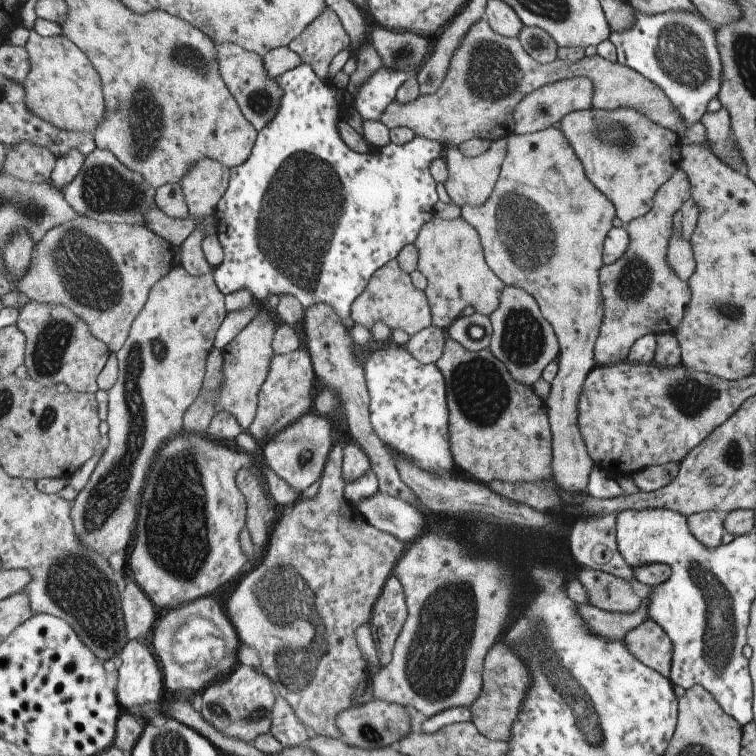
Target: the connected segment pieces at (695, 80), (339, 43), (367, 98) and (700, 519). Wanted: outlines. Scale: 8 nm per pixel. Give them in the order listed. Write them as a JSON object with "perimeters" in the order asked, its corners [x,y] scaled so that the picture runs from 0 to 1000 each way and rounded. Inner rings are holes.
{"perimeters":[[[[889,15],[866,20],[841,17],[839,34],[824,44],[807,44],[816,81],[831,86],[870,112],[898,146],[906,165],[927,159],[934,140],[954,115],[955,86],[946,49],[947,36],[926,19]]],[[[434,11],[403,34],[380,62],[397,74],[399,83],[410,86],[421,103],[439,110],[434,99],[437,81],[463,61],[464,53],[447,20]]],[[[505,87],[476,115],[464,143],[471,143],[480,159],[501,159],[513,138],[524,131],[526,118],[537,108],[541,97]]],[[[947,676],[918,679],[909,685],[909,694],[929,722],[943,726],[955,720],[960,701],[952,680]]]]}

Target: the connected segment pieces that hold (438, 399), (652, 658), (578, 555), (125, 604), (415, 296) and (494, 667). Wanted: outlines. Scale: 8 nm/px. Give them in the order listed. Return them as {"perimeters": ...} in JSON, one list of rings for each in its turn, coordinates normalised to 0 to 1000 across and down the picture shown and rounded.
{"perimeters":[[[[534,458],[525,459],[521,462],[512,462],[492,466],[487,479],[481,481],[480,487],[483,495],[483,504],[485,508],[485,517],[491,529],[488,534],[488,546],[491,562],[493,563],[496,575],[501,579],[504,586],[508,586],[521,602],[532,603],[545,612],[548,612],[553,619],[567,624],[569,627],[577,627],[579,622],[593,622],[597,627],[602,622],[602,608],[597,597],[597,571],[594,570],[594,542],[591,536],[591,505],[589,504],[587,496],[583,493],[583,489],[577,484],[575,480],[558,481],[553,479],[537,462]]],[[[854,820],[825,841],[824,848],[847,876],[885,897],[890,852],[872,825]]],[[[806,680],[802,683],[784,683],[762,690],[754,704],[754,730],[762,738],[767,749],[778,750],[790,755],[802,755],[807,759],[813,759],[816,763],[824,765],[832,770],[843,767],[836,749],[821,734],[816,724],[815,709],[815,680]]],[[[177,766],[167,770],[160,795],[163,821],[169,848],[188,848],[208,821],[210,808]]],[[[526,343],[515,344],[504,352],[487,372],[481,386],[466,401],[464,419],[467,425],[488,438],[496,426],[508,426],[517,437],[534,437],[541,444],[571,430],[570,407],[561,385],[553,384],[544,372],[544,365],[534,360]]],[[[664,844],[646,861],[639,881],[639,909],[635,921],[620,937],[623,955],[635,971],[648,979],[672,981],[677,956],[688,939],[689,929],[704,905],[697,881],[669,853]]]]}

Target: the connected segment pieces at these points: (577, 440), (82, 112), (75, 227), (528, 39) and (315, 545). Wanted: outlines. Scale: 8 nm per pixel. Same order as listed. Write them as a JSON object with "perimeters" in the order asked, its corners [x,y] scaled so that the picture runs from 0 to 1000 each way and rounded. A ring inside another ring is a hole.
{"perimeters":[[[[730,165],[729,168],[709,173],[708,176],[684,179],[679,175],[673,179],[671,183],[671,202],[668,204],[659,238],[656,239],[648,262],[639,271],[631,274],[614,271],[610,275],[610,287],[632,307],[643,347],[653,358],[653,362],[656,362],[669,378],[675,377],[676,380],[694,384],[698,389],[702,389],[704,394],[709,396],[718,419],[731,431],[731,438],[739,452],[739,470],[735,476],[739,488],[734,501],[729,505],[729,515],[722,526],[721,536],[725,541],[724,549],[726,550],[729,574],[731,575],[731,607],[729,615],[733,638],[735,638],[738,646],[743,644],[753,652],[775,652],[779,627],[786,615],[766,565],[766,529],[778,493],[790,483],[787,479],[786,462],[798,425],[798,392],[792,380],[792,357],[799,349],[798,323],[804,306],[811,300],[810,291],[812,291],[815,286],[813,272],[810,270],[810,266],[780,241],[780,237],[774,229],[774,222],[770,220],[770,214],[767,214],[765,205],[751,188],[751,184],[743,177],[738,165]]],[[[45,38],[38,41],[38,52],[32,62],[38,71],[40,90],[29,111],[33,119],[32,138],[36,144],[45,153],[58,157],[75,171],[123,176],[135,161],[139,149],[136,111],[127,89],[122,85],[116,73],[87,48],[79,45],[63,50],[53,48]]],[[[106,284],[62,304],[46,321],[36,358],[28,366],[8,360],[20,384],[32,386],[41,398],[60,403],[82,403],[115,429],[120,440],[151,468],[168,448],[175,425],[189,409],[197,384],[230,353],[229,331],[222,319],[190,298],[134,295]]],[[[693,34],[685,50],[693,66],[709,82],[726,83],[737,77],[737,56],[720,38]]],[[[452,583],[439,590],[419,655],[414,660],[394,661],[373,675],[368,692],[360,693],[347,745],[315,765],[316,772],[299,802],[300,816],[317,849],[340,860],[347,889],[362,902],[365,918],[380,926],[407,963],[443,978],[452,976],[443,954],[446,944],[468,933],[470,915],[491,897],[470,843],[471,832],[489,827],[493,802],[540,722],[492,696],[455,656],[459,642],[452,630],[455,591]]]]}

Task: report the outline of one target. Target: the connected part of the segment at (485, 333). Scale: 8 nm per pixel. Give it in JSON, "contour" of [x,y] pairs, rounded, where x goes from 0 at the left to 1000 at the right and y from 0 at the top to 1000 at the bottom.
{"contour":[[[630,413],[606,419],[590,437],[597,448],[622,466],[646,462],[652,443],[647,419]]]}

